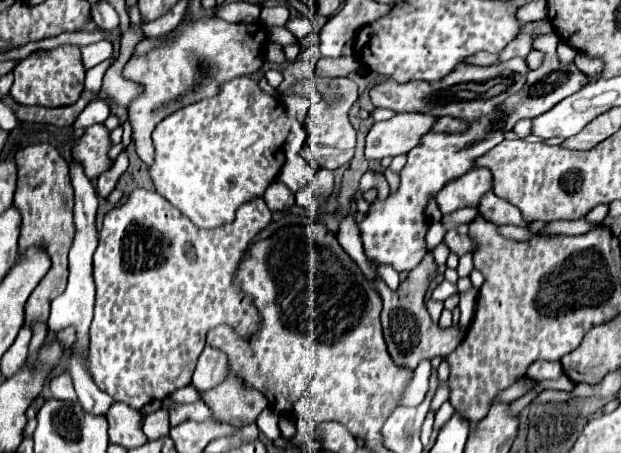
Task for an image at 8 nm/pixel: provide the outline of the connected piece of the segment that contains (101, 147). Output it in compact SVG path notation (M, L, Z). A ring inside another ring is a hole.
M103 124L89 126L85 134L75 142L73 158L79 160L79 164L85 168L85 174L95 180L101 172L109 170L109 132Z

